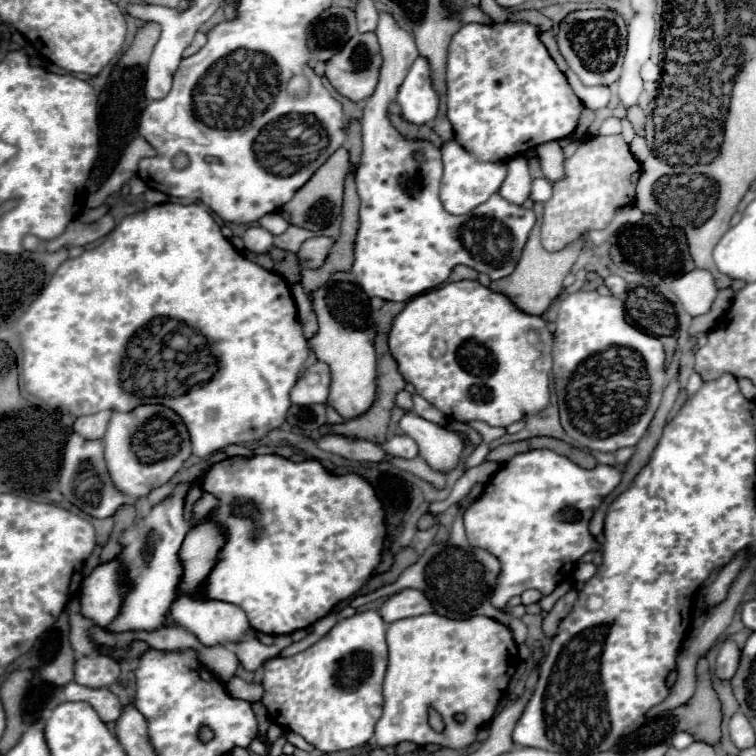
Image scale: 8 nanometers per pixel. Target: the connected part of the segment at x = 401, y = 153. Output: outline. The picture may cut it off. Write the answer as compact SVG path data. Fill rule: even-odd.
M381 12L379 14L379 26L375 30L381 54L383 54L383 66L381 76L375 94L367 100L363 118L361 118L361 136L363 136L363 154L361 162L355 172L355 184L357 194L361 200L361 226L355 240L355 262L353 262L353 274L357 276L361 289L367 296L377 296L383 300L393 302L407 302L415 296L419 296L425 290L431 290L439 284L443 284L451 270L457 264L465 264L469 268L475 268L477 272L485 272L491 280L499 280L509 276L515 266L517 258L521 256L521 250L527 242L527 236L535 224L533 210L525 210L521 206L515 206L501 198L499 194L493 194L487 202L483 202L479 208L471 212L469 218L465 216L453 216L445 212L439 200L439 182L441 182L441 152L427 140L405 140L389 122L387 118L387 106L393 102L397 94L397 86L403 82L405 74L409 72L409 66L415 62L417 46L413 42L413 36L405 32L397 20ZM415 152L423 154L423 160L415 160Z

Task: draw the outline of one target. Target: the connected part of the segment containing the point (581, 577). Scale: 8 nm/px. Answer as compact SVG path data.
M584 562L580 563L578 565L576 571L575 571L575 579L577 582L586 582L590 578L593 577L593 575L596 572L597 567L592 562Z

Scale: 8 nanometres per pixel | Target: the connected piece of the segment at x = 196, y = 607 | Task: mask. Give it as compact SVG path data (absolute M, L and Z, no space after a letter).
M185 594L185 598L177 598L177 602L173 604L173 610L171 610L171 618L177 626L195 634L197 640L205 646L241 642L245 632L249 630L247 616L239 606L229 606L227 602L205 602L205 600L189 598L189 594Z

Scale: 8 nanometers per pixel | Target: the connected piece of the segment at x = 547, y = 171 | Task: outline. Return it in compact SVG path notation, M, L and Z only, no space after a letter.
M543 144L537 148L539 156L541 156L541 168L543 168L543 174L545 178L551 178L553 182L555 180L561 180L565 176L563 172L563 150L557 148L559 144Z

